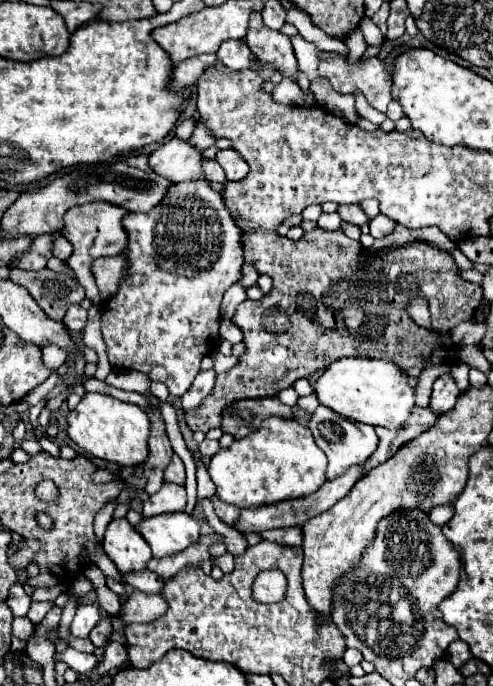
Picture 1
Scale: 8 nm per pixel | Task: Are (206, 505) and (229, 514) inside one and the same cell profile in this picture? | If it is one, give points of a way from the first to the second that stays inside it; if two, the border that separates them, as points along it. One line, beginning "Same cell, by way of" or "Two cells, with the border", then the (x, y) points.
Two cells, with the border (211, 498), (217, 517), (219, 517), (219, 519), (221, 519), (221, 521), (225, 525), (228, 525), (229, 527), (234, 527)

